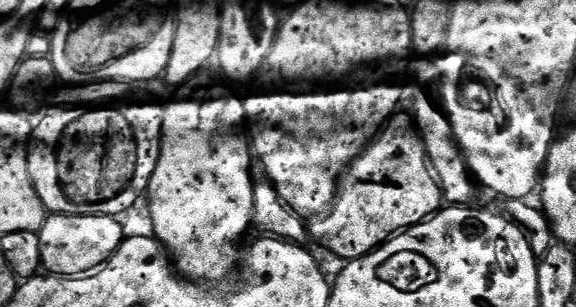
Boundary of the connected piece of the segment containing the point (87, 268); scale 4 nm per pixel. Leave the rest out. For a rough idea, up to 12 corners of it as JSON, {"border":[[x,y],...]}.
{"border":[[47,216],[38,233],[45,272],[85,277],[122,246],[122,223]]}

